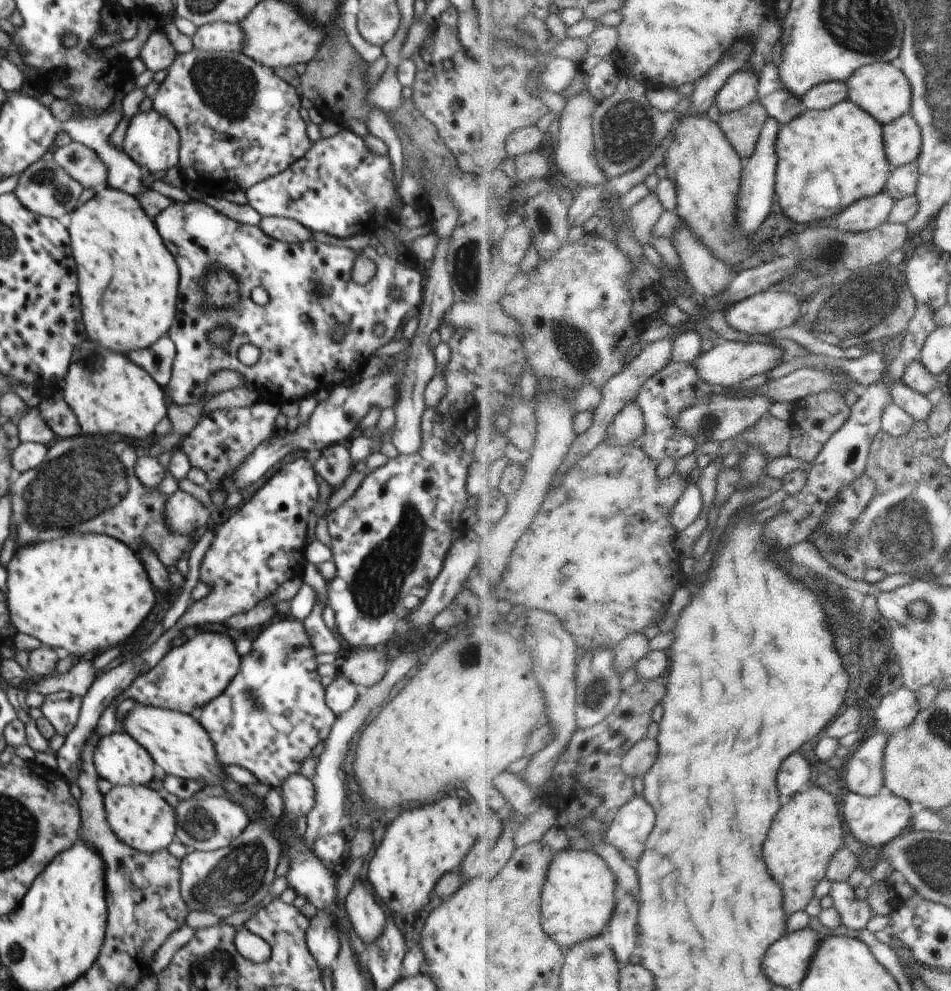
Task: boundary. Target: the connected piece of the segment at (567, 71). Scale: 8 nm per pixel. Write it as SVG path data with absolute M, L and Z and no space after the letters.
M565 57L554 58L546 68L541 74L543 86L554 93L562 94L581 75L579 64Z

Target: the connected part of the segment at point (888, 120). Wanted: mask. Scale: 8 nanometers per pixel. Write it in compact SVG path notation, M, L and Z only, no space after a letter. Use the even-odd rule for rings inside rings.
M881 61L860 68L847 83L849 99L871 113L876 120L886 126L911 113L914 104L914 89L906 73L893 62Z

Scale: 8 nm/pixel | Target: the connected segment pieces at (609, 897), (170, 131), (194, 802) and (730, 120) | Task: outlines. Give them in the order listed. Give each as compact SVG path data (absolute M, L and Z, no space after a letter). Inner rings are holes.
M570 847L560 852L548 873L543 892L544 928L565 948L600 938L619 906L618 892L619 878L600 853Z
M153 109L149 112L137 113L130 121L122 151L144 171L144 173L157 173L168 171L179 164L180 138L176 128L167 117L161 116Z
M194 796L186 801L180 801L175 809L177 817L176 841L186 845L189 850L194 851L216 851L220 848L229 846L251 824L251 818L246 815L243 808L224 796L202 796L196 799Z
M756 100L742 110L722 113L720 124L736 151L743 158L751 159L755 156L770 118L766 106Z

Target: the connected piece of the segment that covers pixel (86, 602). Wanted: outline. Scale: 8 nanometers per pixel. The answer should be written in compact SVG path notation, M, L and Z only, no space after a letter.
M66 532L64 536L60 534L58 539L53 539L48 542L37 541L36 543L28 545L16 546L14 556L12 556L12 560L8 562L8 566L6 566L5 570L7 571L5 585L7 608L11 624L15 627L17 633L31 635L33 638L36 638L42 646L48 646L52 649L63 648L69 653L80 654L80 657L89 652L92 652L95 656L100 652L104 652L116 646L122 648L155 606L157 591L149 580L148 574L136 552L117 539L101 533L68 534L68 532Z

